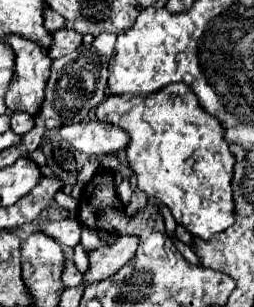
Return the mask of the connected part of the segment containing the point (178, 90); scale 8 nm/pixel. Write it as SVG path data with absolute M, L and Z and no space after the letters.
M171 83L153 95L109 95L97 107L97 119L119 125L129 135L126 156L133 173L137 175L137 187L149 197L159 199L171 209L177 225L183 225L193 237L211 239L215 233L233 225L233 165L235 159L229 145L223 139L223 127L217 117L201 109L197 95L185 83Z

